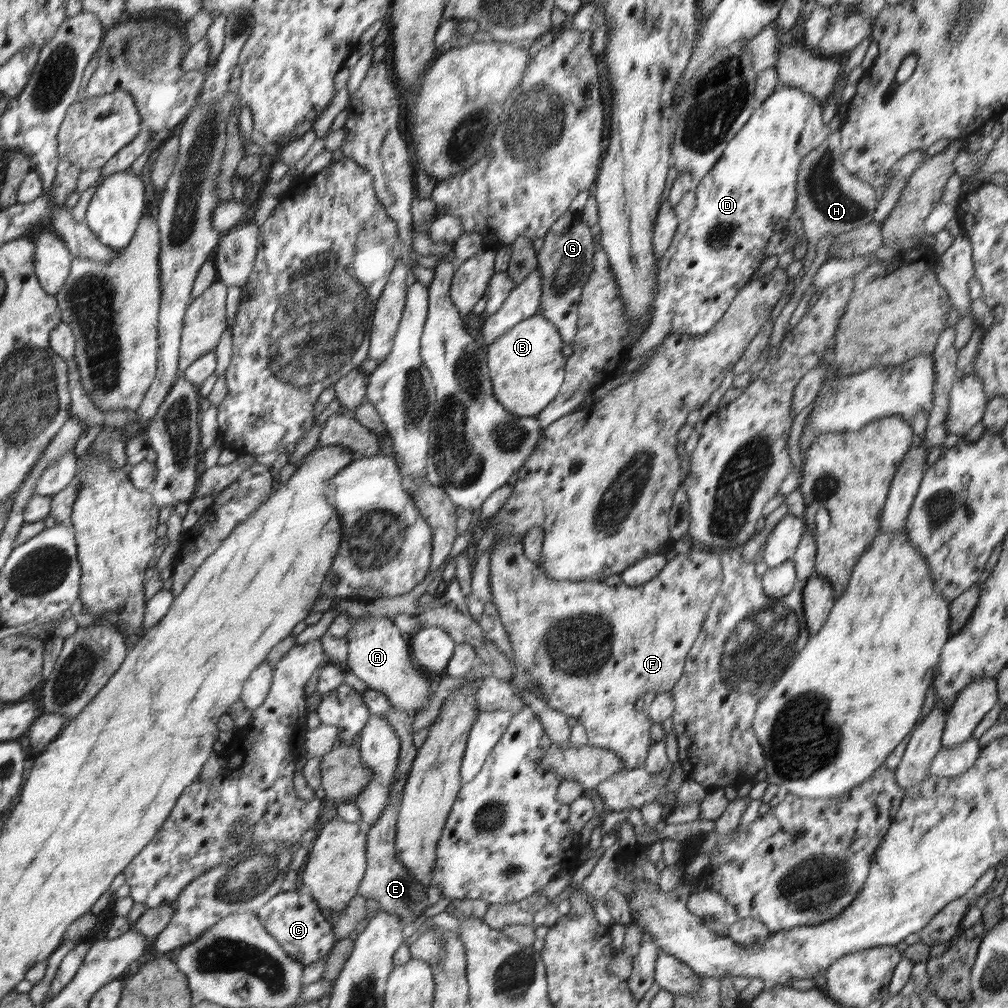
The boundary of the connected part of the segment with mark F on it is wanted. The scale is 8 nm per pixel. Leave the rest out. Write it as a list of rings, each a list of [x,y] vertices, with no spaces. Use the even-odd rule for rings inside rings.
[[[506,535],[503,539],[495,542],[495,547],[489,555],[489,563],[491,602],[497,608],[502,624],[508,632],[507,635],[514,652],[514,664],[516,667],[514,668],[510,685],[516,689],[531,690],[529,687],[531,682],[539,684],[539,692],[543,694],[543,700],[546,701],[546,704],[552,710],[563,712],[567,718],[574,717],[579,719],[579,722],[583,724],[584,735],[588,745],[614,752],[628,769],[644,766],[649,750],[652,744],[654,744],[650,735],[653,723],[649,719],[647,711],[638,712],[634,709],[634,703],[639,698],[643,698],[644,695],[648,695],[650,691],[656,691],[657,693],[671,691],[676,681],[682,676],[687,654],[702,628],[703,620],[707,617],[708,609],[711,608],[712,601],[723,581],[720,554],[696,550],[691,550],[689,554],[679,554],[668,561],[652,580],[640,586],[628,586],[624,583],[608,586],[605,582],[552,580],[545,575],[543,568],[539,568],[539,565],[534,561],[526,558],[523,551],[523,541],[517,539],[514,535]]]

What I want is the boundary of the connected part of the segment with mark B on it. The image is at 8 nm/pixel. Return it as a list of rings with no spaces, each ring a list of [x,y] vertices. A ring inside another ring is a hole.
[[[540,313],[522,320],[494,342],[491,342],[487,351],[488,376],[492,384],[492,392],[502,406],[514,415],[536,416],[559,393],[564,381],[566,359],[562,355],[563,341],[558,329],[552,322],[543,318]]]

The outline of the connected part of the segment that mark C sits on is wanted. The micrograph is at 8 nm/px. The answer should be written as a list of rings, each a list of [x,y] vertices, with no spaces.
[[[292,888],[272,897],[258,912],[259,921],[267,931],[274,935],[287,954],[298,959],[304,967],[327,956],[335,942],[333,924],[323,915],[318,902],[311,897],[310,892]]]

